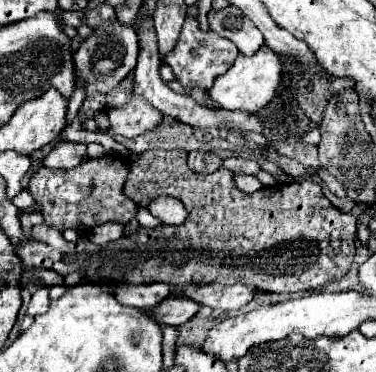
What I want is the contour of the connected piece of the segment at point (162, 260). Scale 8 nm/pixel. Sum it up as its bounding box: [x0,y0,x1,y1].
[16,151,358,293]

